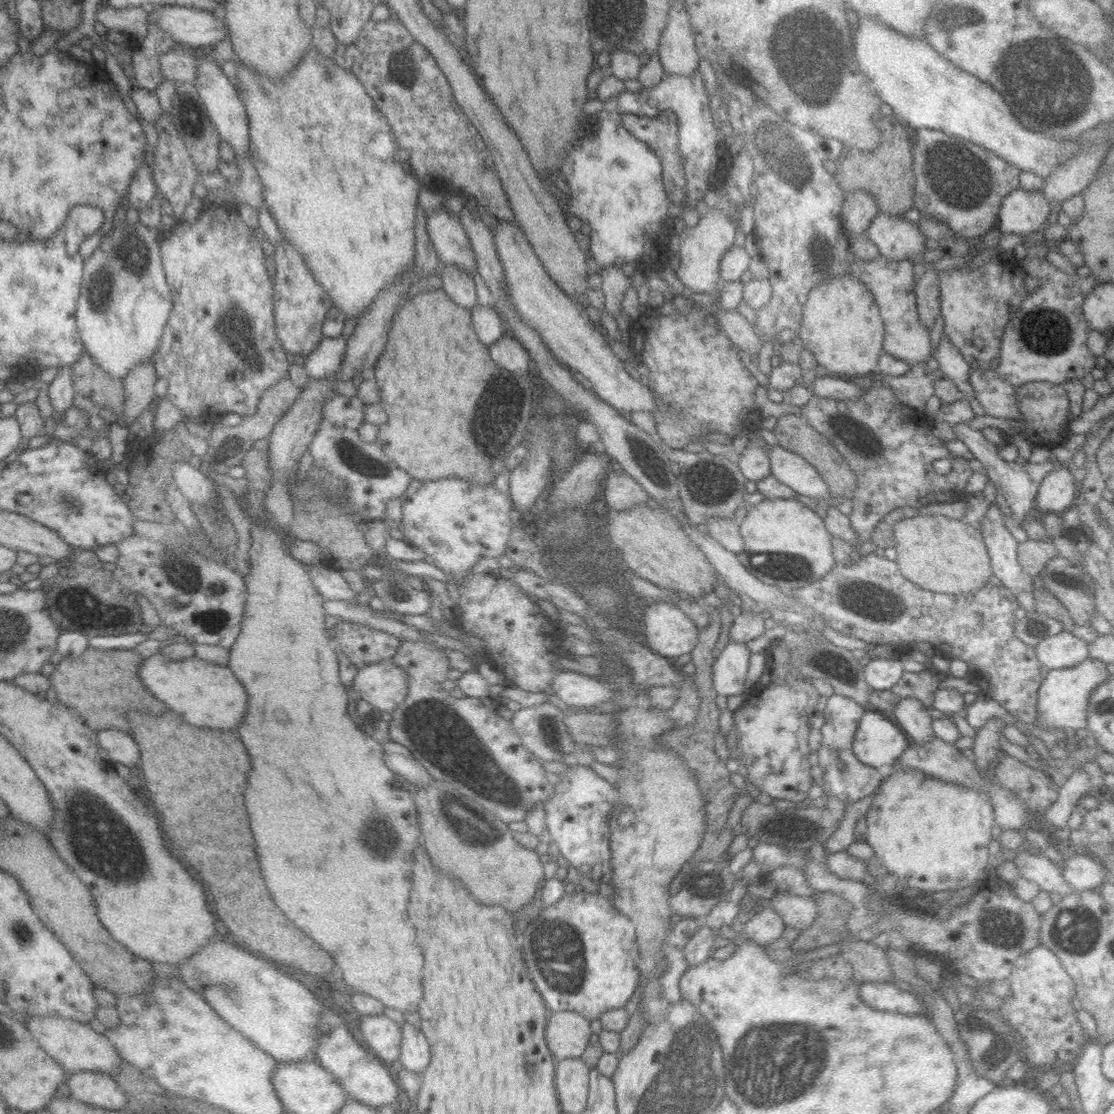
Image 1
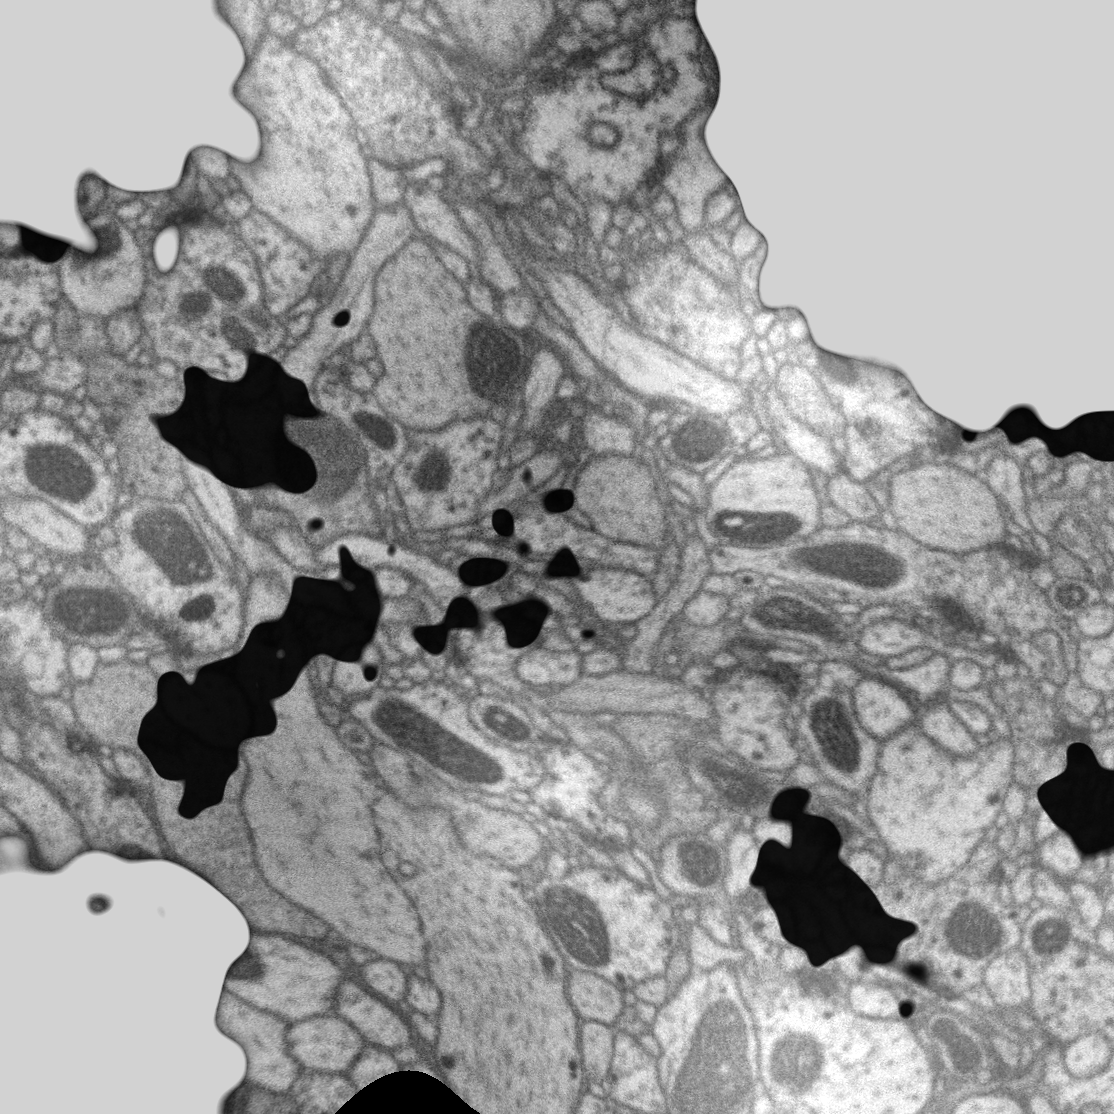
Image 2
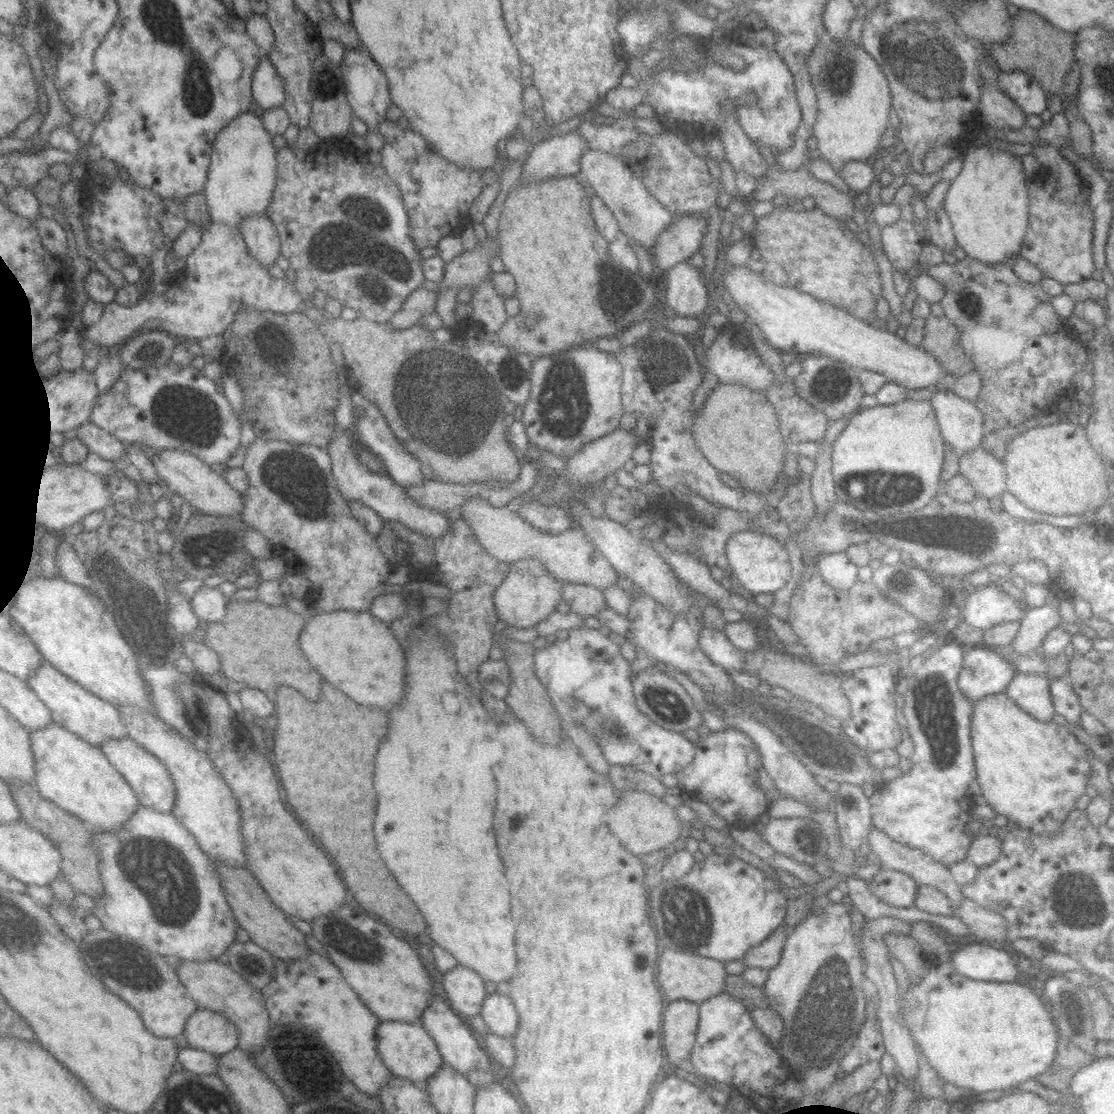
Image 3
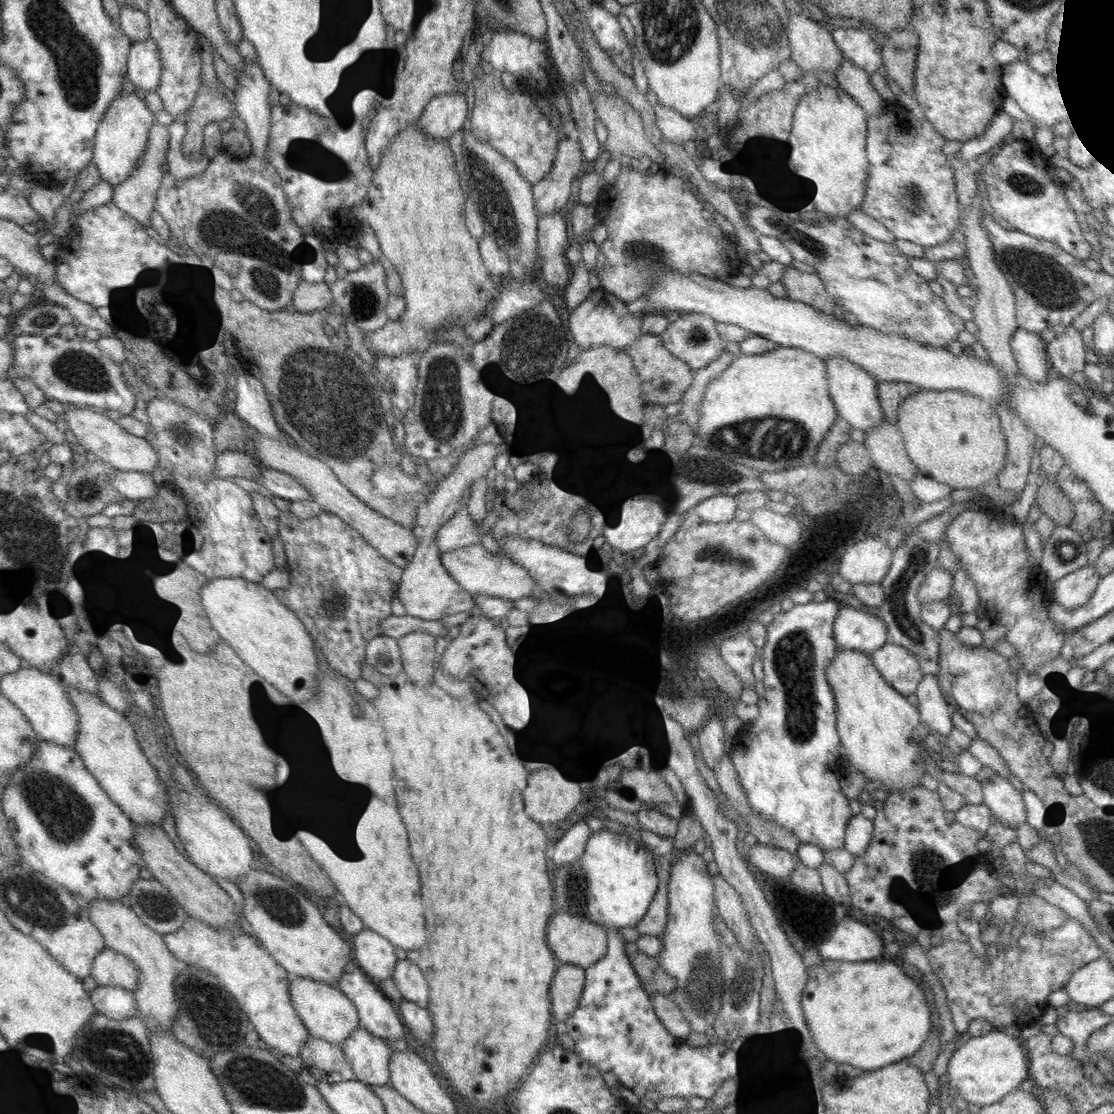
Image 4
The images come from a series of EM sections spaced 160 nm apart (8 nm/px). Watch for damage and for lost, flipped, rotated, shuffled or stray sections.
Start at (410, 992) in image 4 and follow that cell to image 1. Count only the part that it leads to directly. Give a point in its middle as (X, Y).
(415, 1052)

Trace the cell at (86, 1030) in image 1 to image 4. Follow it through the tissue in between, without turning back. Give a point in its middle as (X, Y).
(122, 930)

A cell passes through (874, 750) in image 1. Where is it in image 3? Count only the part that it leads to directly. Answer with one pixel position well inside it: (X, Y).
(983, 673)

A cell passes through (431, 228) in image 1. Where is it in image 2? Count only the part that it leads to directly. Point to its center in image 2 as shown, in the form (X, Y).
(432, 217)

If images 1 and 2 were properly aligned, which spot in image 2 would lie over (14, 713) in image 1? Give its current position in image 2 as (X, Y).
(24, 734)

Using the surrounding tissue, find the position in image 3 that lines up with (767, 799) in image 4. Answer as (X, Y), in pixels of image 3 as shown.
(905, 837)

